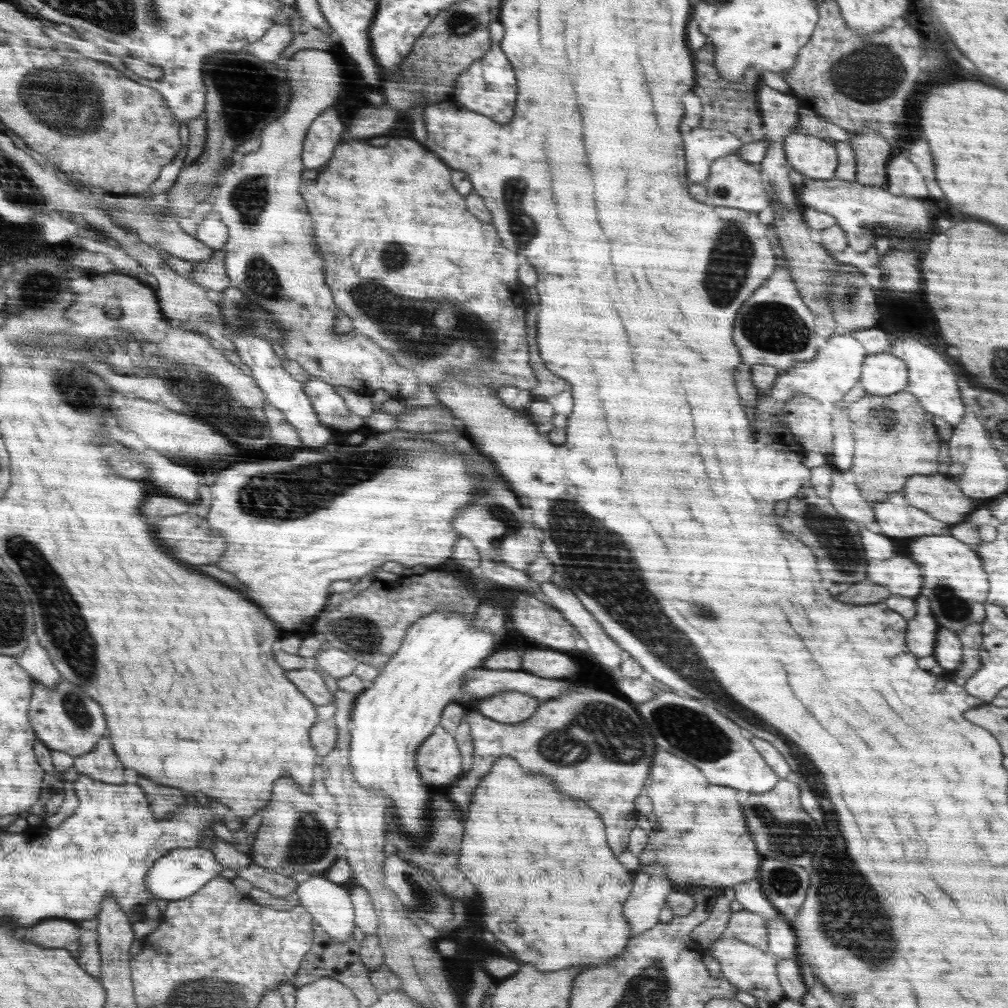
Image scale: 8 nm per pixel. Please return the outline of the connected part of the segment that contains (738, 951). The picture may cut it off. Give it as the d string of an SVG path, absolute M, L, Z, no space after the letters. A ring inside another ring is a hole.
M724 933L712 944L714 948L713 958L720 963L723 977L728 979L740 991L749 992L757 999L764 999L776 1004L786 997L786 991L781 985L777 970L777 958L770 952L750 946L738 938Z

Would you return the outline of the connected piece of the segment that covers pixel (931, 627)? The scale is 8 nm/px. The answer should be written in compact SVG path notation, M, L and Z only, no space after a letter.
M918 596L915 598L918 608L916 618L908 622L908 648L916 656L932 656L935 652L935 642L939 626L935 623L934 616L930 610L930 604L926 598Z

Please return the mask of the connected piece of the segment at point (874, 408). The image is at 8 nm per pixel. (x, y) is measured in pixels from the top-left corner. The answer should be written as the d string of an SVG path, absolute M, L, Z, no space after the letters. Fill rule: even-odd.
M906 391L886 396L865 395L855 401L848 416L852 420L855 442L852 468L855 484L866 500L884 500L892 492L900 492L912 474L936 474L940 437L936 434L933 419L920 401Z

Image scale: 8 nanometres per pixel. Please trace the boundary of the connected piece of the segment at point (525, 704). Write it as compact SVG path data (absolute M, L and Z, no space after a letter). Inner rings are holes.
M508 692L480 699L472 707L496 722L516 724L532 717L541 704L542 700L539 698L530 698L520 692Z

